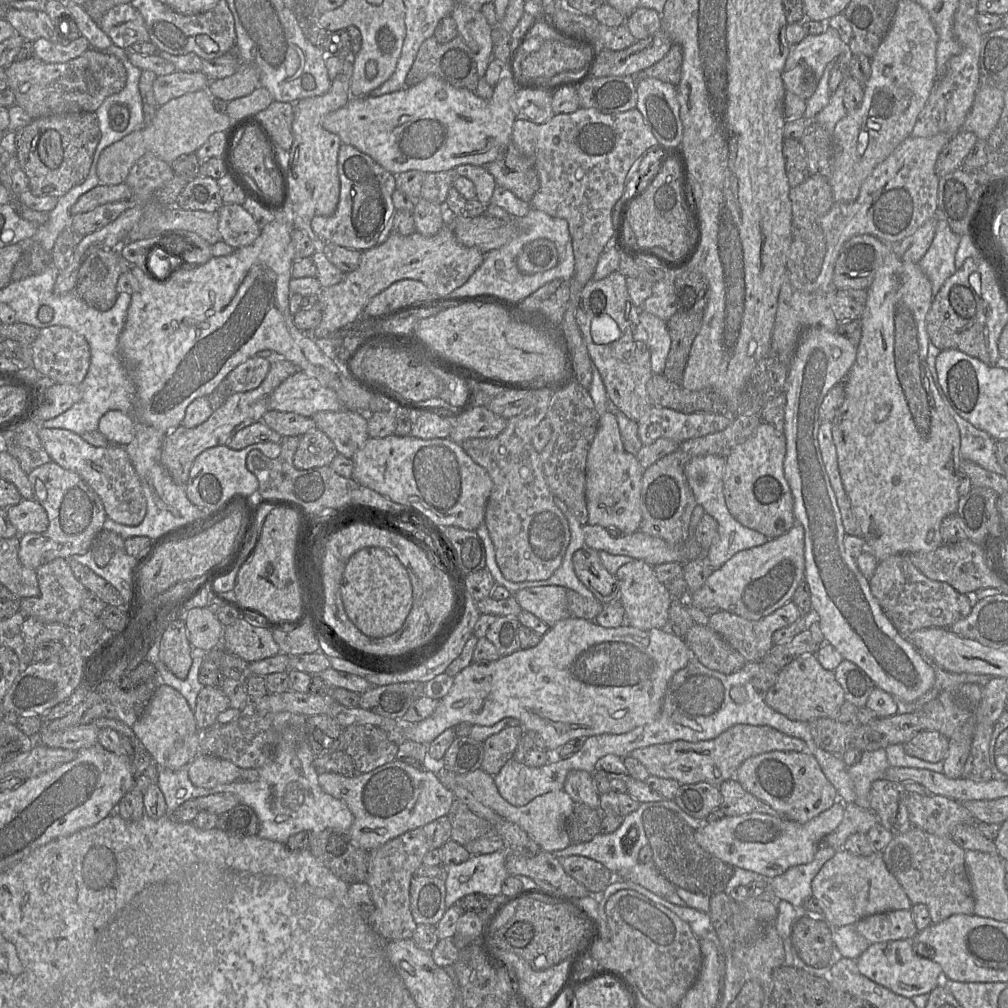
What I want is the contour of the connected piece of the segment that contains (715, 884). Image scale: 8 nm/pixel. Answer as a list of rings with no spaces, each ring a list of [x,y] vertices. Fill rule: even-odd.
[[[662,800],[649,802],[645,814],[642,814],[654,865],[672,884],[691,893],[712,897],[724,892],[736,867],[721,861],[699,845],[694,829],[679,818],[683,818],[683,813],[673,800]]]

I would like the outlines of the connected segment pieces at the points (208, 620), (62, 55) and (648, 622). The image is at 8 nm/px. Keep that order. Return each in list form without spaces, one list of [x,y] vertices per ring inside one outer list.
[[[192,608],[179,617],[185,623],[188,639],[193,648],[210,651],[221,645],[225,627],[216,617],[213,608]]]
[[[81,35],[68,44],[56,43],[45,38],[33,42],[34,56],[47,63],[64,63],[81,56],[90,49],[90,43]]]
[[[633,560],[622,565],[615,576],[619,582],[619,600],[625,612],[624,624],[641,630],[666,629],[673,598],[656,577],[654,567],[641,560]]]

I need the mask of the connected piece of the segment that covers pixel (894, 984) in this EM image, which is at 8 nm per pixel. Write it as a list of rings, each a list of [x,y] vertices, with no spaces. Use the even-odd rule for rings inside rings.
[[[911,939],[870,944],[856,963],[862,975],[893,993],[909,999],[929,994],[943,981],[941,966],[928,958],[920,957],[915,952],[914,941]]]

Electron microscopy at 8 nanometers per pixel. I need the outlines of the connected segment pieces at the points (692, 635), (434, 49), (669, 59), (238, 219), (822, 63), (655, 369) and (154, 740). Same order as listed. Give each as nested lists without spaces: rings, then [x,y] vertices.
[[[694,624],[684,641],[705,667],[724,674],[737,672],[746,665],[745,658],[708,626]]]
[[[460,34],[444,44],[438,42],[434,36],[426,39],[421,44],[411,69],[406,76],[406,86],[414,86],[430,75],[435,75],[454,87],[476,92],[479,82],[476,61],[474,54]]]
[[[672,44],[669,52],[658,62],[634,76],[636,80],[656,78],[677,86],[680,82],[683,51],[679,44]]]
[[[223,204],[217,214],[222,241],[235,249],[253,244],[261,233],[253,216],[242,205]]]
[[[827,24],[826,31],[819,35],[809,35],[796,45],[792,45],[782,72],[786,91],[808,100],[816,91],[825,67],[835,60],[845,49],[845,43],[834,28]]]
[[[639,309],[640,325],[647,335],[650,349],[650,365],[653,374],[663,374],[666,359],[671,346],[667,324],[660,318]]]
[[[158,685],[132,729],[159,768],[179,770],[184,765],[192,763],[200,753],[199,743],[202,731],[197,727],[194,711],[191,710],[184,696],[171,686]]]

